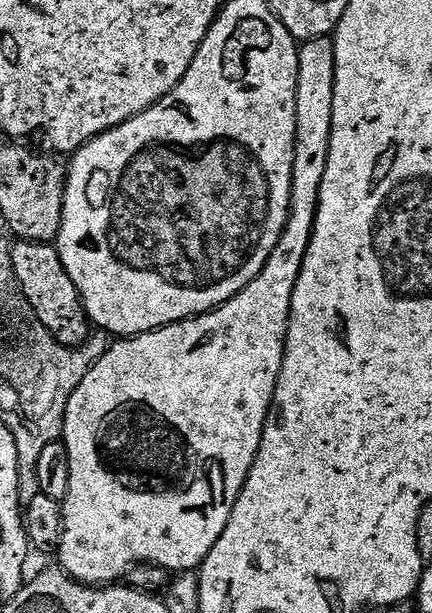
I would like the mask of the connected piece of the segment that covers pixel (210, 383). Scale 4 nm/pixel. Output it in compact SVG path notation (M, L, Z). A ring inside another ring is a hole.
M328 37L325 39L309 39L306 40L299 48L299 60L297 61L297 141L295 142L295 157L293 159L293 181L291 182L291 212L287 218L285 229L281 233L281 237L277 241L277 245L273 249L273 253L269 253L269 261L265 261L265 265L261 269L261 273L257 277L253 277L253 281L249 281L249 285L245 285L245 289L241 289L241 293L237 293L228 303L222 303L215 310L207 312L206 315L196 315L194 319L183 319L179 323L171 323L167 327L158 327L155 331L147 331L143 335L133 335L130 337L120 338L118 341L112 342L107 348L107 352L91 366L89 373L85 373L85 381L81 381L81 385L77 385L77 389L73 393L73 397L69 397L69 405L65 409L65 425L63 426L63 438L61 442L65 445L65 449L69 453L69 493L62 499L63 504L63 536L61 537L61 545L57 552L58 566L66 571L72 579L79 583L88 585L115 585L126 576L126 573L136 563L152 563L156 567L163 567L170 573L182 573L184 571L195 571L202 567L205 557L209 557L209 549L213 549L213 545L217 545L217 537L221 537L221 533L225 533L225 525L229 525L229 517L233 513L233 505L237 501L237 497L241 493L241 489L245 485L245 481L249 477L249 469L253 465L253 461L257 457L257 449L261 445L261 437L265 429L265 421L267 414L272 407L271 402L275 396L275 386L277 385L277 377L281 373L281 365L283 364L283 350L287 344L287 322L291 316L291 302L293 301L293 289L297 285L297 277L301 273L301 265L305 261L305 253L309 249L309 241L313 237L313 229L315 228L315 218L317 217L317 209L319 208L319 198L321 197L321 181L325 181L325 165L329 161L329 141L331 140L331 130L333 129L333 77L337 69L337 57L335 56L335 40Z

